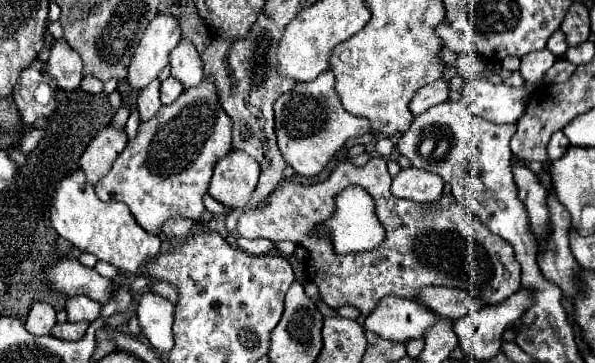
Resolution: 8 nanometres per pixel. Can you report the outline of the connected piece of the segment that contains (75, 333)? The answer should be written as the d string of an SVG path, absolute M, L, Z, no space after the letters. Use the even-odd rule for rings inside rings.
M78 321L78 323L56 323L54 329L52 329L52 335L56 339L62 339L62 341L78 341L84 337L86 329L88 329L88 321Z

